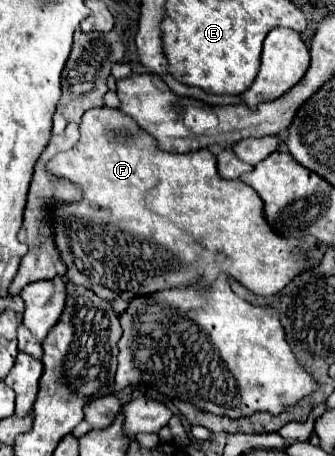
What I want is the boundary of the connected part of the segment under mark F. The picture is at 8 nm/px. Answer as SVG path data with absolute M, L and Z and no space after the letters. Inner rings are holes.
M105 106L87 110L79 130L79 144L57 154L47 164L51 174L77 182L83 188L81 202L71 206L61 204L53 212L55 244L67 264L67 278L71 282L93 288L93 292L105 300L131 300L133 296L149 296L165 288L207 288L215 282L219 272L225 272L253 294L271 296L307 270L317 240L281 238L273 232L265 222L259 194L241 180L221 180L211 150L205 148L189 154L165 152L131 116ZM217 254L223 254L225 260L217 260Z

